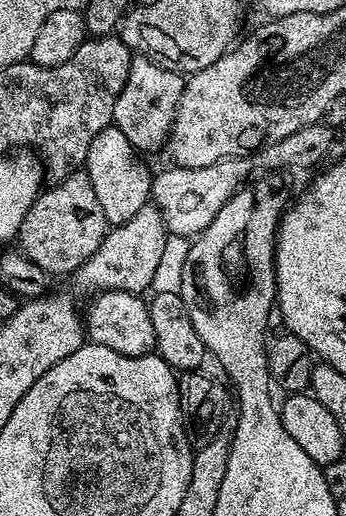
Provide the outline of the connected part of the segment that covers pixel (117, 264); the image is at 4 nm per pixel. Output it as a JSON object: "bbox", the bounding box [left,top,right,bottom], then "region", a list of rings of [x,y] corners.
{"bbox":[74,202,169,294],"region":[[[148,202],[143,209],[137,211],[131,221],[114,226],[108,231],[101,246],[74,273],[76,280],[90,294],[101,292],[134,292],[143,294],[151,288],[153,273],[161,263],[161,253],[165,250],[165,242],[169,233],[163,215],[154,203]]]}

